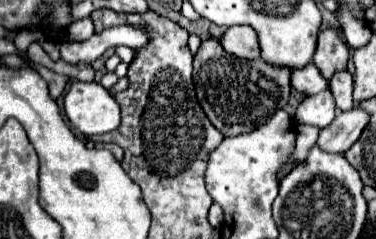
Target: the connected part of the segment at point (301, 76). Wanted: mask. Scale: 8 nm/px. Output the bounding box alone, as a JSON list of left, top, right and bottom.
[290,64,328,96]

